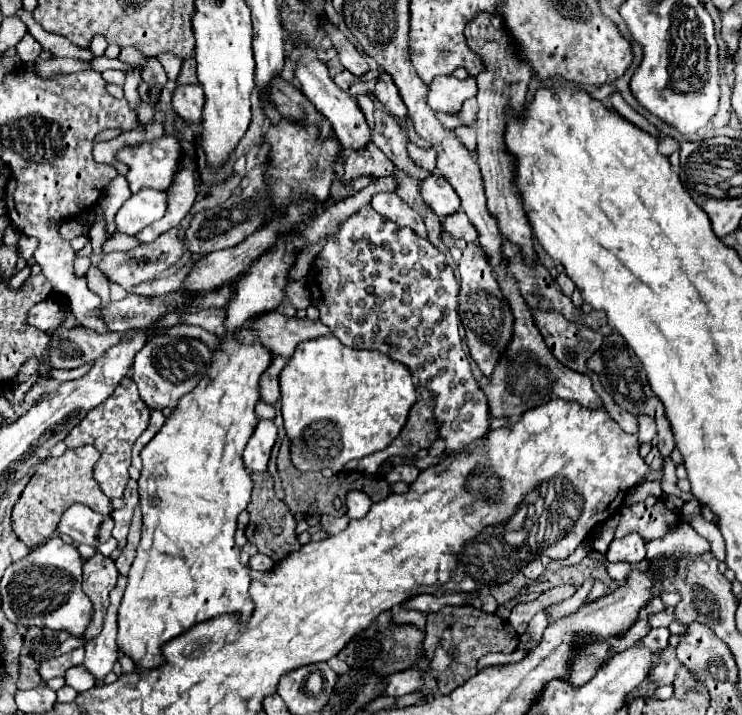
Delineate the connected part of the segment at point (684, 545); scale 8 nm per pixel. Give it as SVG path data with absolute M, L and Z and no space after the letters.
M686 521L678 523L678 531L670 531L670 535L664 535L661 539L655 539L646 543L646 559L653 559L666 554L704 555L708 553L708 541L700 537Z

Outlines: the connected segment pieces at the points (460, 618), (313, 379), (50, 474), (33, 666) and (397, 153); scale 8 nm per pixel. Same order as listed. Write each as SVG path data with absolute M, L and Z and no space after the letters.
M470 605L444 607L438 613L430 613L428 615L428 625L426 625L426 641L428 641L428 645L426 645L428 655L432 655L434 649L438 645L442 645L452 657L452 663L448 665L448 669L436 675L440 693L452 693L464 681L474 677L478 673L476 663L478 663L478 659L482 655L486 655L490 651L512 653L512 651L516 651L516 647L520 643L514 627L510 627L510 623L506 619L502 619L498 615L482 613L482 611L478 611L478 609L470 607Z
M334 335L304 341L296 347L290 363L280 373L282 417L290 437L292 463L300 471L332 469L334 473L352 459L362 459L386 449L402 431L412 405L416 403L416 387L410 371L378 351L358 351L340 343Z
M84 445L78 449L68 449L62 457L46 459L42 465L38 465L12 511L12 531L24 545L38 547L40 543L44 543L56 531L62 513L72 503L82 503L100 515L110 513L110 499L98 489L98 483L92 477L96 461L98 451L92 445Z
M24 655L22 657L22 667L20 667L20 677L18 677L18 687L28 689L28 687L38 687L42 683L44 681L38 675L38 663L30 655Z
M378 107L374 109L374 131L372 131L372 143L382 149L382 153L406 175L422 181L430 177L430 171L422 171L422 167L416 167L416 163L410 159L406 145L408 137L406 133L398 127L392 115L386 111L380 111Z

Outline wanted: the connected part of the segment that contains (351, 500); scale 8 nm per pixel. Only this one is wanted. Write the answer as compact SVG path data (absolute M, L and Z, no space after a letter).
M350 491L350 493L346 495L346 507L348 507L346 515L348 515L350 519L364 517L364 515L370 511L370 505L372 505L370 497L368 497L366 493L362 493L362 491Z

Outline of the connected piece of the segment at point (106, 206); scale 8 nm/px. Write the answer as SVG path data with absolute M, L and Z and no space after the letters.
M114 177L110 181L110 185L106 187L106 191L102 191L98 205L104 211L104 221L106 221L106 235L112 237L116 233L116 223L114 223L114 215L116 209L130 197L130 189L124 177Z

